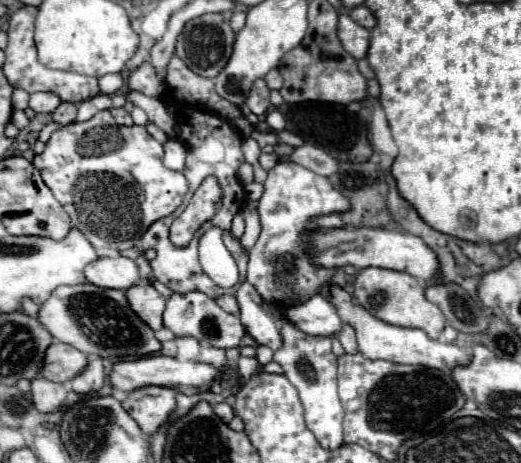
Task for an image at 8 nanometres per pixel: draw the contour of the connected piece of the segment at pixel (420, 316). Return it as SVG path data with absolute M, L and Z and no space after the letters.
M376 267L362 269L354 281L354 297L376 319L390 323L390 325L398 325L398 327L422 329L428 333L430 339L436 339L446 325L442 311L426 299L424 285L418 283L412 275L402 273L402 271L376 269Z

